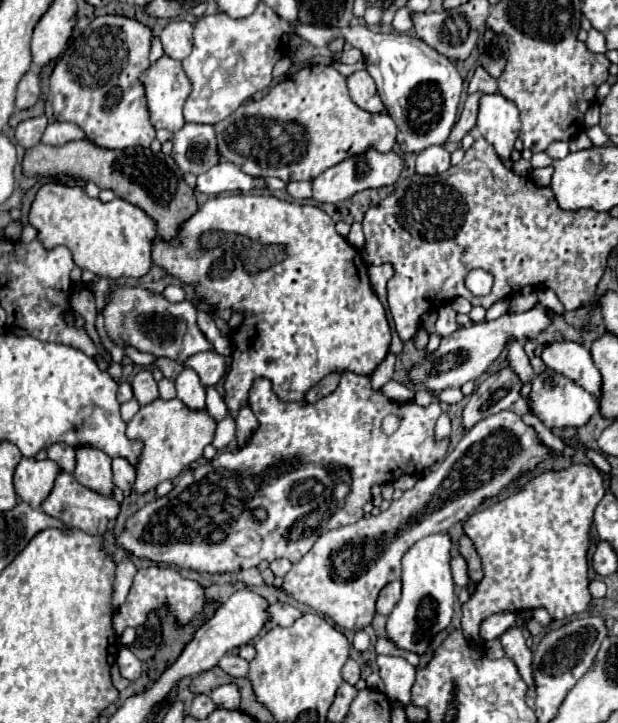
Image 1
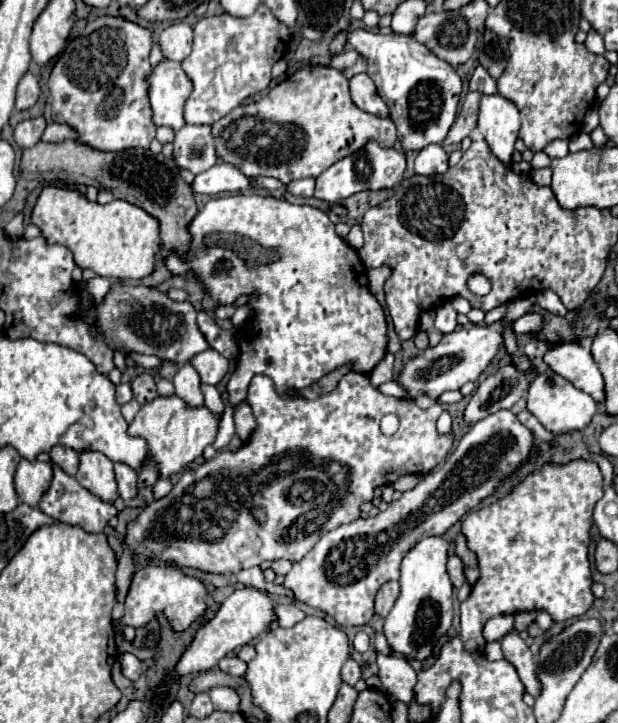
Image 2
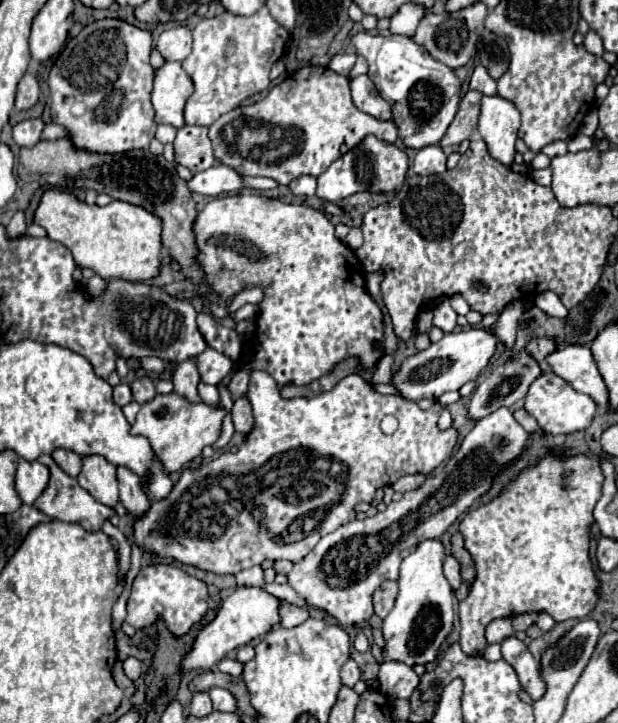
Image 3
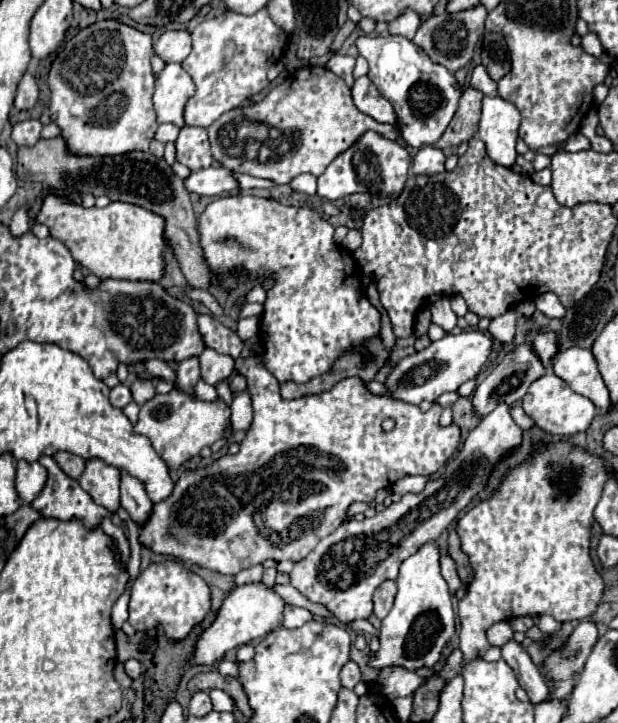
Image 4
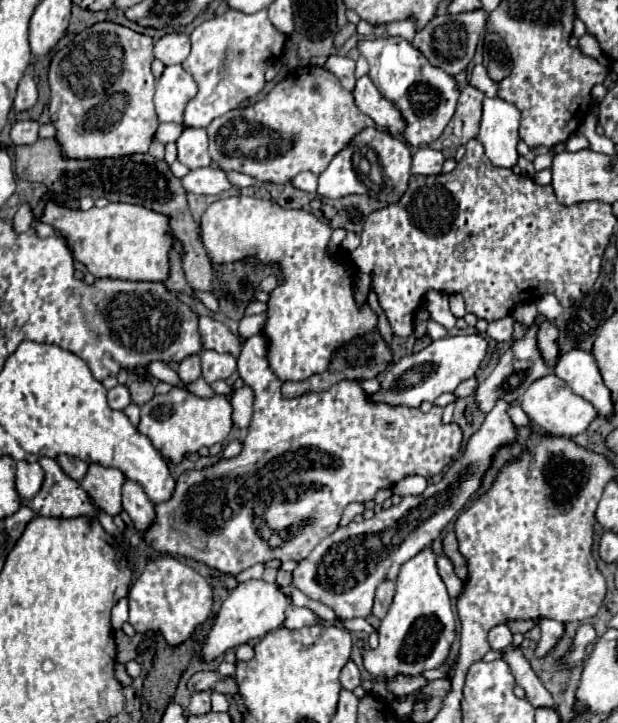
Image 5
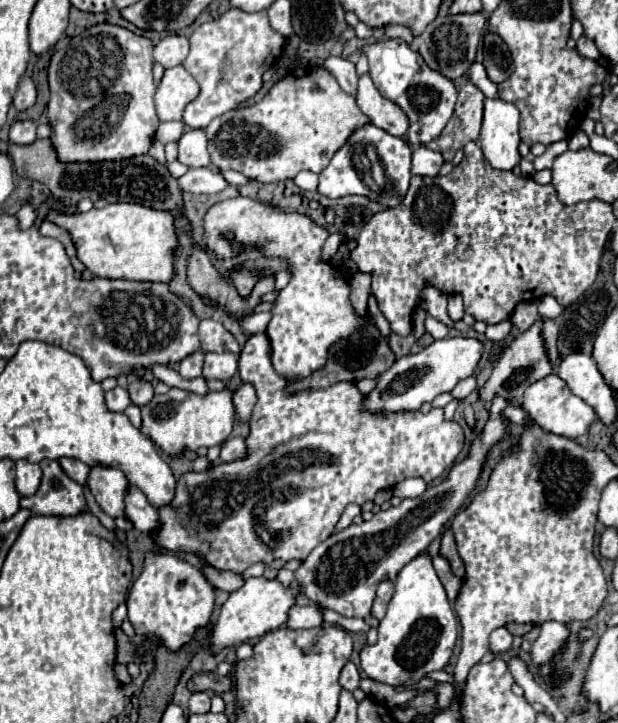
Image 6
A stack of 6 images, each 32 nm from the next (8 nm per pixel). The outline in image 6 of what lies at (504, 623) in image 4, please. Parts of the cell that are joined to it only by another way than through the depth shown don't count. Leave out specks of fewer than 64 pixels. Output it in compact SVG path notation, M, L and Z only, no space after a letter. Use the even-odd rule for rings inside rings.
M504 626L492 630L492 634L490 634L490 650L494 654L502 654L502 652L508 652L510 648L512 648L512 634Z

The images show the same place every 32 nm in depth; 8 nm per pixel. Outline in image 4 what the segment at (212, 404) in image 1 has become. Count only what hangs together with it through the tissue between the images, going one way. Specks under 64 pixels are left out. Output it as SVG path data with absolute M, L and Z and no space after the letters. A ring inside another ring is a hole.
M200 380L198 384L196 384L196 396L200 398L200 400L206 400L206 402L214 402L216 398L218 398L218 392L216 392L216 388L214 386L210 386L210 384L206 384L204 380Z

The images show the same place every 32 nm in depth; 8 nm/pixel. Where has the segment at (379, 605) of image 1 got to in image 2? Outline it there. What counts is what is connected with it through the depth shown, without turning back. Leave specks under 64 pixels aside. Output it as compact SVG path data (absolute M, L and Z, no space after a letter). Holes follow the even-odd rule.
M386 582L376 594L376 614L388 616L388 612L396 604L398 596L400 596L400 584L398 582Z

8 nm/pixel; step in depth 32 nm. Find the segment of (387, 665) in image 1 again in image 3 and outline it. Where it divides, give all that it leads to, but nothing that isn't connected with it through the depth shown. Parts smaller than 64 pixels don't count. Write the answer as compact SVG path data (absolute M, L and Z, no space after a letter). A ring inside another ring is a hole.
M374 642L371 650L377 662L380 660L380 672L378 672L380 692L388 696L388 700L396 700L396 698L410 700L412 692L418 686L418 674L406 664L400 664L398 660L384 660L381 649Z

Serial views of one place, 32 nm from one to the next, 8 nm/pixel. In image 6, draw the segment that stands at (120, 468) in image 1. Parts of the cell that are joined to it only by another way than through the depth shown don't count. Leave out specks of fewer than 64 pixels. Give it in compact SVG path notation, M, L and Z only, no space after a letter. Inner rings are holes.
M128 484L124 504L126 504L126 516L132 520L134 530L150 534L158 526L158 510L152 508L152 504L148 504L144 492L140 492L140 488L136 488L134 484Z

